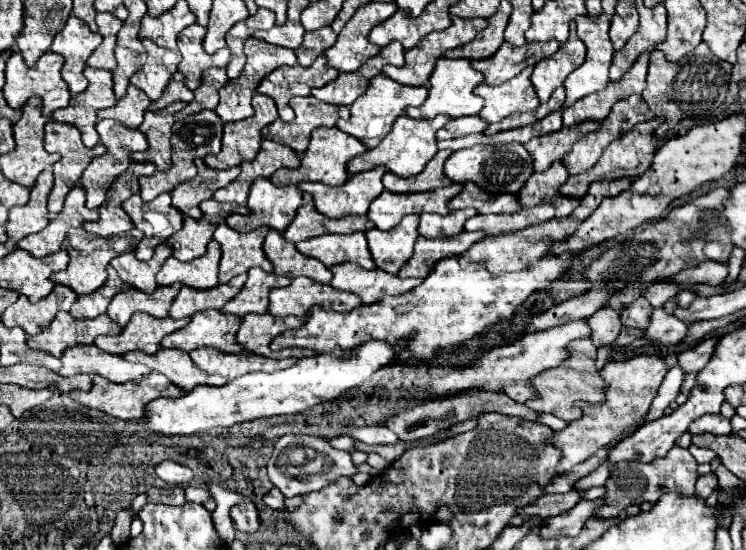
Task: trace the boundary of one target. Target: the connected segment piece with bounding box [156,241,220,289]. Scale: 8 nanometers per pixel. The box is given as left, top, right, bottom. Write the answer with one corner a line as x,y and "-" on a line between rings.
210,241
206,247
206,253
198,257
196,261
176,261
174,257
168,257
162,269
156,275
158,285
172,285
182,283
192,289
212,289
218,285
218,261
220,261
220,245
216,241

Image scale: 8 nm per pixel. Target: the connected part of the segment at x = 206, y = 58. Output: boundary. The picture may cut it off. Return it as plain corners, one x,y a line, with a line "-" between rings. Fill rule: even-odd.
198,23
186,27
178,37
178,49
182,53
182,61
178,63
178,71
186,77
188,89
198,89
202,81
202,71
210,67
226,67
230,61
228,47
220,49
214,55
208,55
202,49
202,41
206,35
206,27
200,27

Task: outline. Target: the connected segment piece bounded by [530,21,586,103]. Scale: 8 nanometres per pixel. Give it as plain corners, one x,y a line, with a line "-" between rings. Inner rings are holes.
572,21
568,41
560,45
560,49
552,57
534,65
530,81
536,89
538,101
546,103
548,97
554,93
554,89
560,87
564,79
584,63
584,57
586,57
586,49
580,37
576,35
576,23

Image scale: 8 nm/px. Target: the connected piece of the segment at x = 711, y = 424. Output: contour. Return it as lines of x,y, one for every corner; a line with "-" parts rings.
704,415
690,425
690,433
702,433
702,431
726,435
730,433
730,419
724,419
722,415

